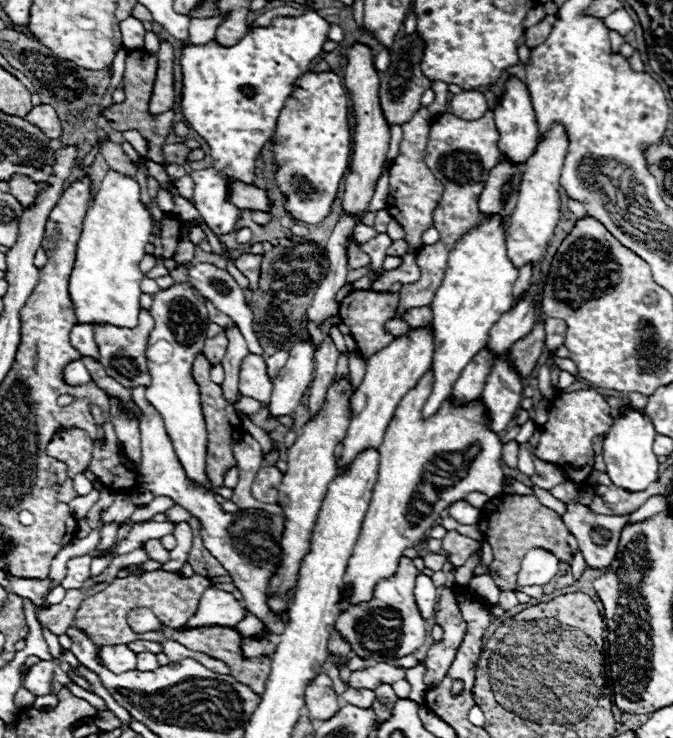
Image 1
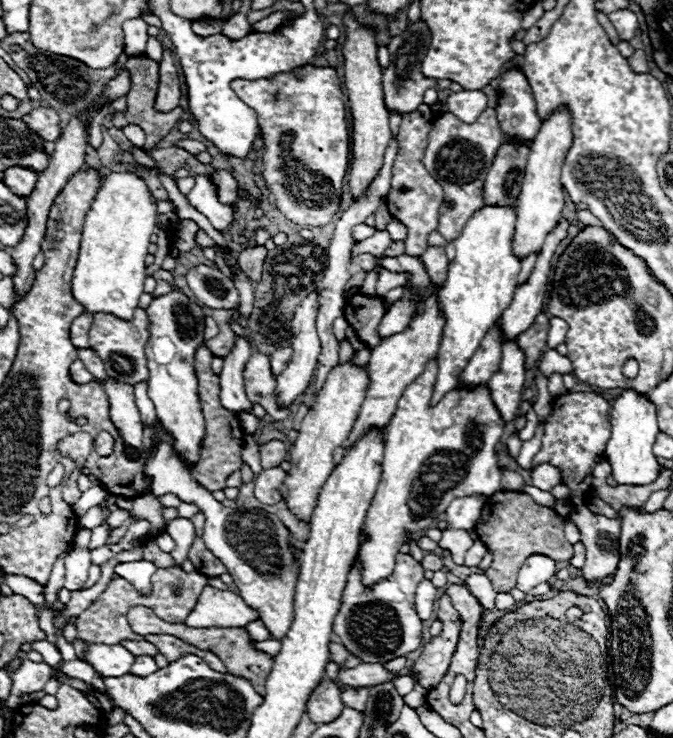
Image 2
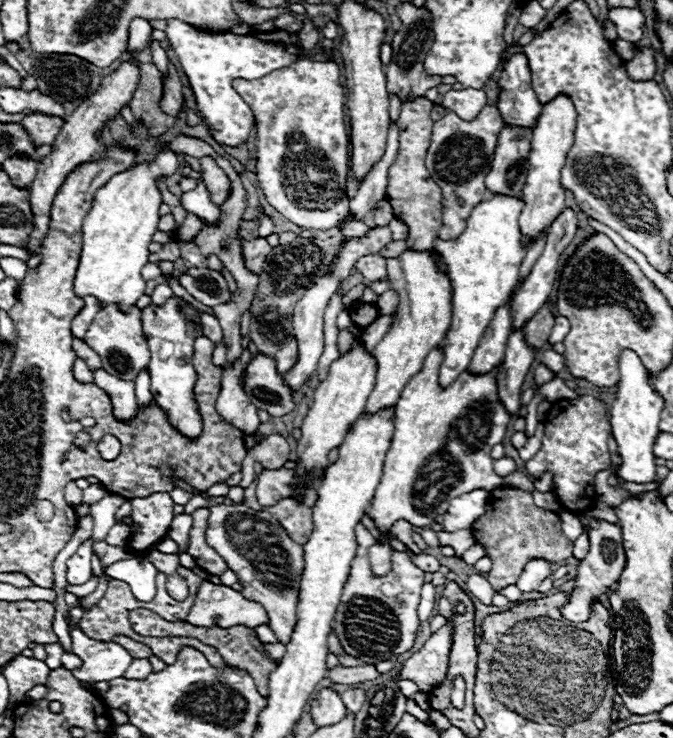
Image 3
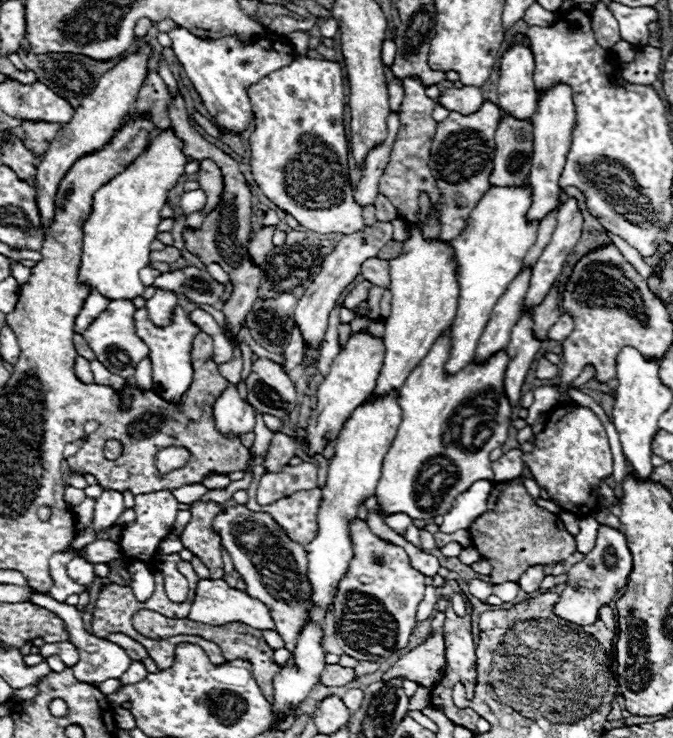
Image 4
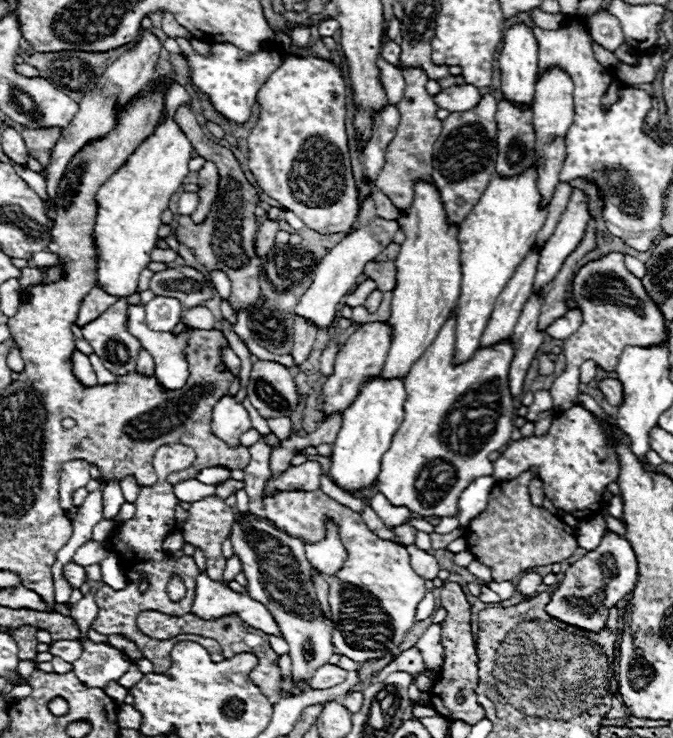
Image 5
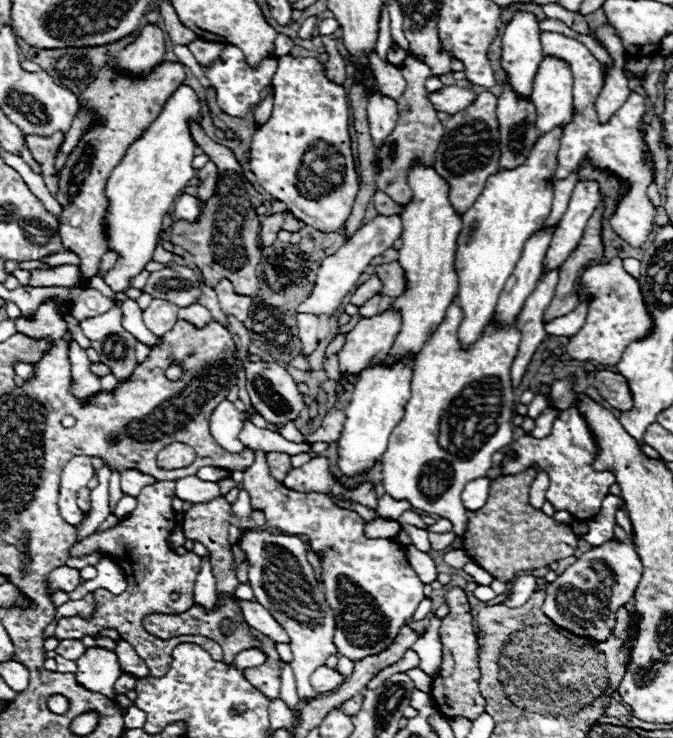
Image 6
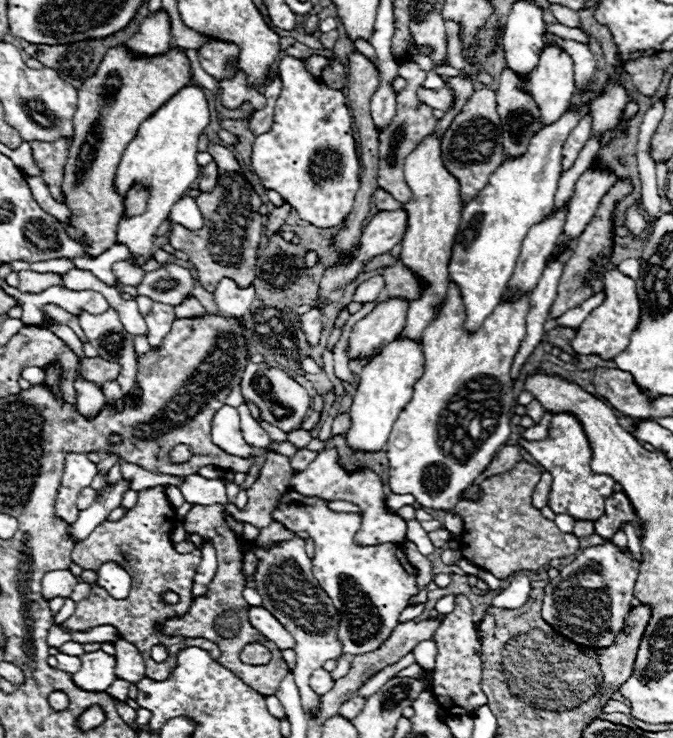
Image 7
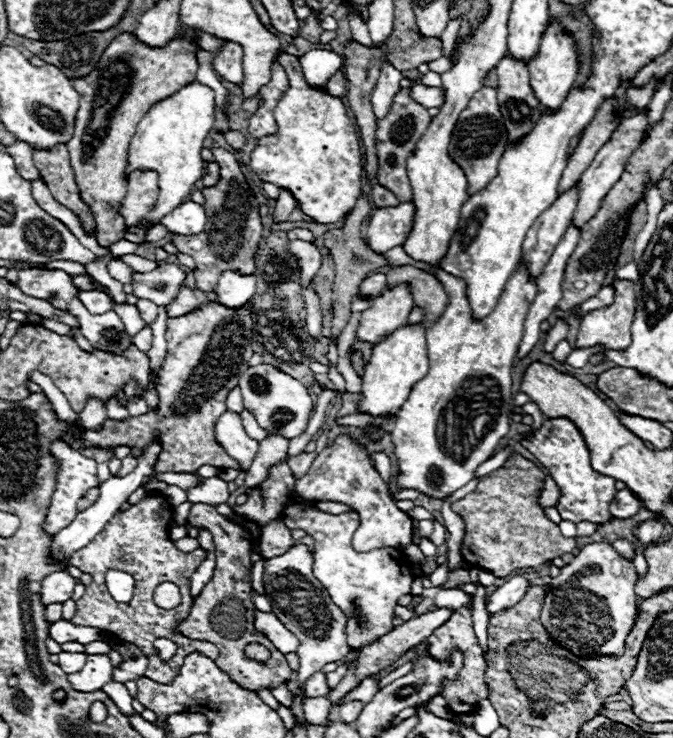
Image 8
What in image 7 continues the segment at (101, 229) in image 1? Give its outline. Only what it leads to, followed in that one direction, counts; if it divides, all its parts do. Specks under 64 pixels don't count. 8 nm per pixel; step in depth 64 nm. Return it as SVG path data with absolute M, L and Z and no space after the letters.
M184 86L164 106L160 106L158 112L154 112L154 116L142 122L142 128L138 130L136 138L126 146L114 176L114 190L122 198L126 198L128 190L134 184L146 186L150 192L144 214L132 218L122 216L118 224L116 244L124 244L130 250L132 266L140 268L144 262L150 260L158 226L170 216L172 206L186 194L190 184L200 176L200 166L196 164L196 146L208 122L210 110L204 92L196 86Z

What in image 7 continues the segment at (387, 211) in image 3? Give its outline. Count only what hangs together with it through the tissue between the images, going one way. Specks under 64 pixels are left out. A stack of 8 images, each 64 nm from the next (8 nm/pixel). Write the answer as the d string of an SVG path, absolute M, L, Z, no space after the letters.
M380 188L374 192L374 206L378 210L402 210L402 204L390 194L386 194L386 190L380 190Z

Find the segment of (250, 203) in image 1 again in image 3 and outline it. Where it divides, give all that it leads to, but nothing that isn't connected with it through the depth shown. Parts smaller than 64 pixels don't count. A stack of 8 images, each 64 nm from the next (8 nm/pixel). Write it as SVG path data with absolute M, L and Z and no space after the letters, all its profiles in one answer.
M210 156L200 158L200 164L202 164L201 180L206 182L206 186L212 194L212 200L216 204L226 202L226 198L230 194L230 178L226 176L226 172Z

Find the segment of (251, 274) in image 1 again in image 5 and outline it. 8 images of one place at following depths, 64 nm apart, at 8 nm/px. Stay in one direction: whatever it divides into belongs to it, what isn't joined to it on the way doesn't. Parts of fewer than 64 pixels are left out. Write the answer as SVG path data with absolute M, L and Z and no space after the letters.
M264 220L256 232L256 252L258 258L264 258L266 252L274 246L274 236L278 232L278 220Z

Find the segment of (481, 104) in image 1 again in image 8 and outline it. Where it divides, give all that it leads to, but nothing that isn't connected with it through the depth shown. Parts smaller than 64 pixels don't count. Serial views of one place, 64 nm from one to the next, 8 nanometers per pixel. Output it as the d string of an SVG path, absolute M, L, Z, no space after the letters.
M416 84L412 88L412 96L418 104L422 104L426 108L440 108L444 102L444 90L442 88L430 88L424 84Z

